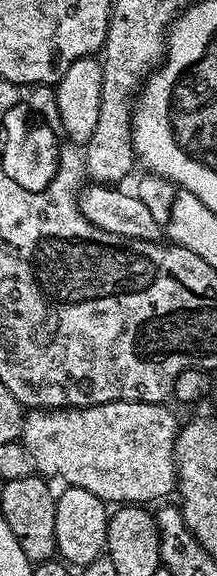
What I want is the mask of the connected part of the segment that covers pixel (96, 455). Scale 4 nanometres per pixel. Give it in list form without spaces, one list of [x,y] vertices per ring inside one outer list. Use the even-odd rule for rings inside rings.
[[[114,401],[85,409],[33,409],[24,416],[21,440],[44,478],[60,477],[64,486],[80,485],[108,503],[159,503],[177,489],[175,440],[181,425],[167,407]]]

